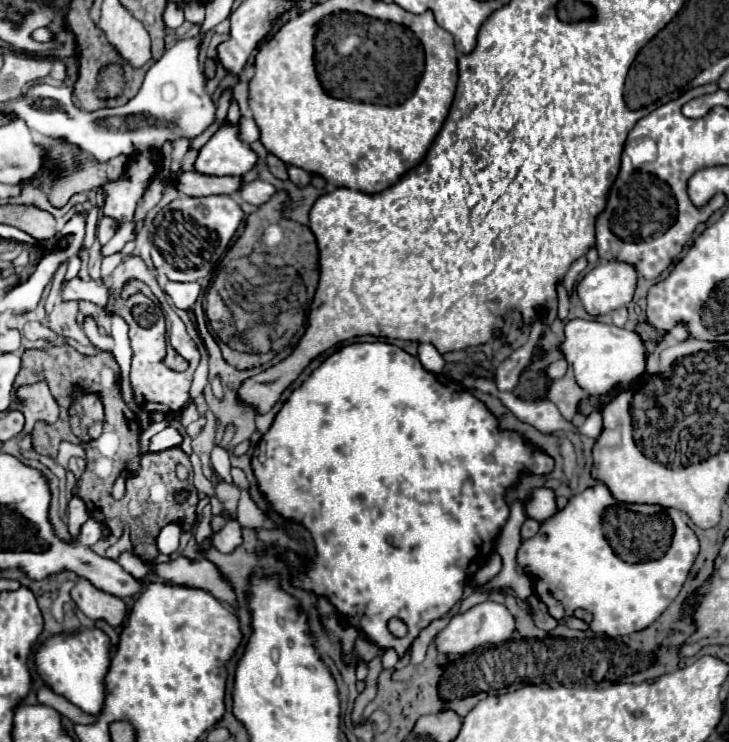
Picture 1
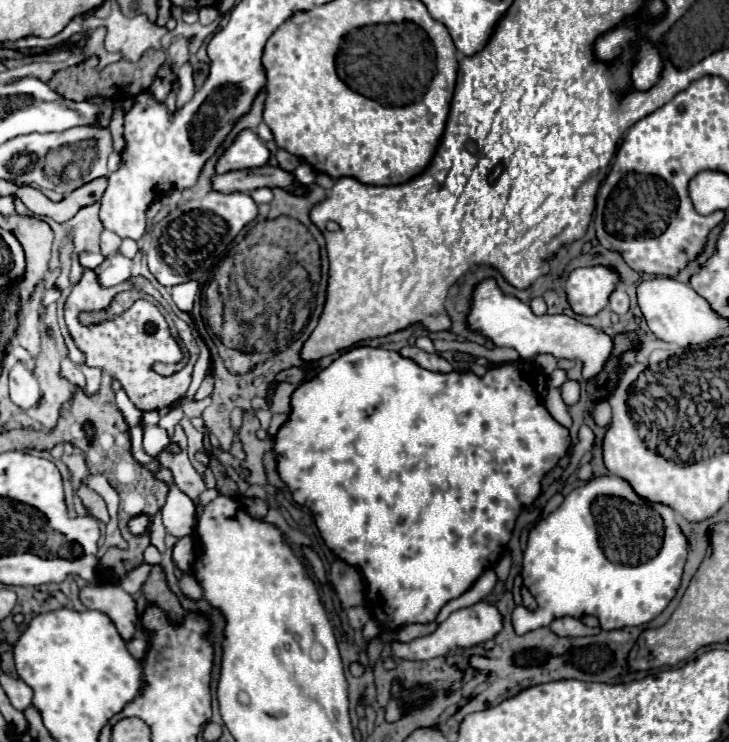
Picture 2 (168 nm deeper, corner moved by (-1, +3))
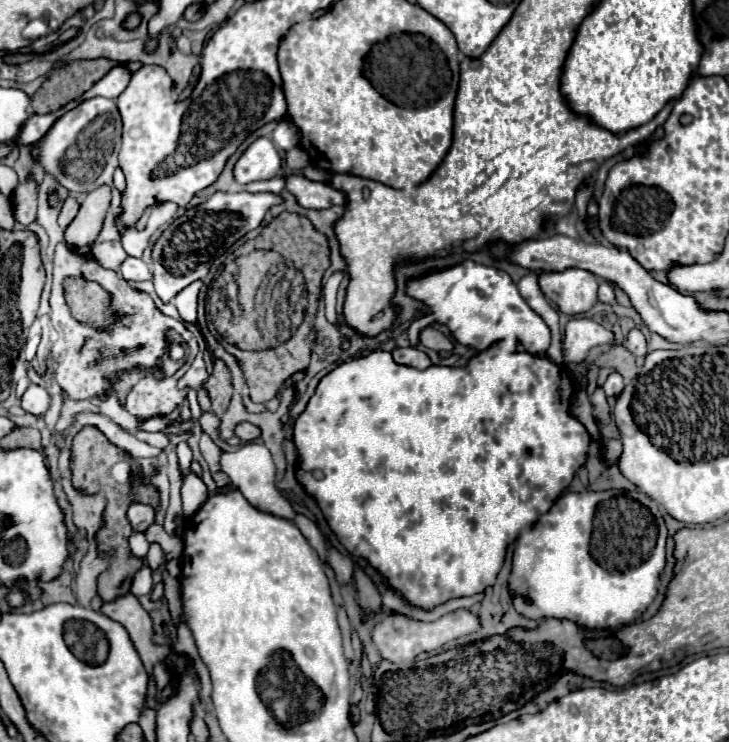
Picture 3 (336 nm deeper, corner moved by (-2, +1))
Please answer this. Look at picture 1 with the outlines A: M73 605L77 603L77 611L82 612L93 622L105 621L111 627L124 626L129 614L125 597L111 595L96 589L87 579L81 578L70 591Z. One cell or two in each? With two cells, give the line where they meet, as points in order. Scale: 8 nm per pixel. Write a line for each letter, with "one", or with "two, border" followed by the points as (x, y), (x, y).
A: one

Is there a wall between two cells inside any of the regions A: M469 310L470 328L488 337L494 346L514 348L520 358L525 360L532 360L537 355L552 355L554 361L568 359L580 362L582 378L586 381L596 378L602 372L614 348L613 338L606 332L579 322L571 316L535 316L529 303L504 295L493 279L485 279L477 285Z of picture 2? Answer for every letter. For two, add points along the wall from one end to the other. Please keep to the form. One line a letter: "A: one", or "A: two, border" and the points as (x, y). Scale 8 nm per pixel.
A: one

